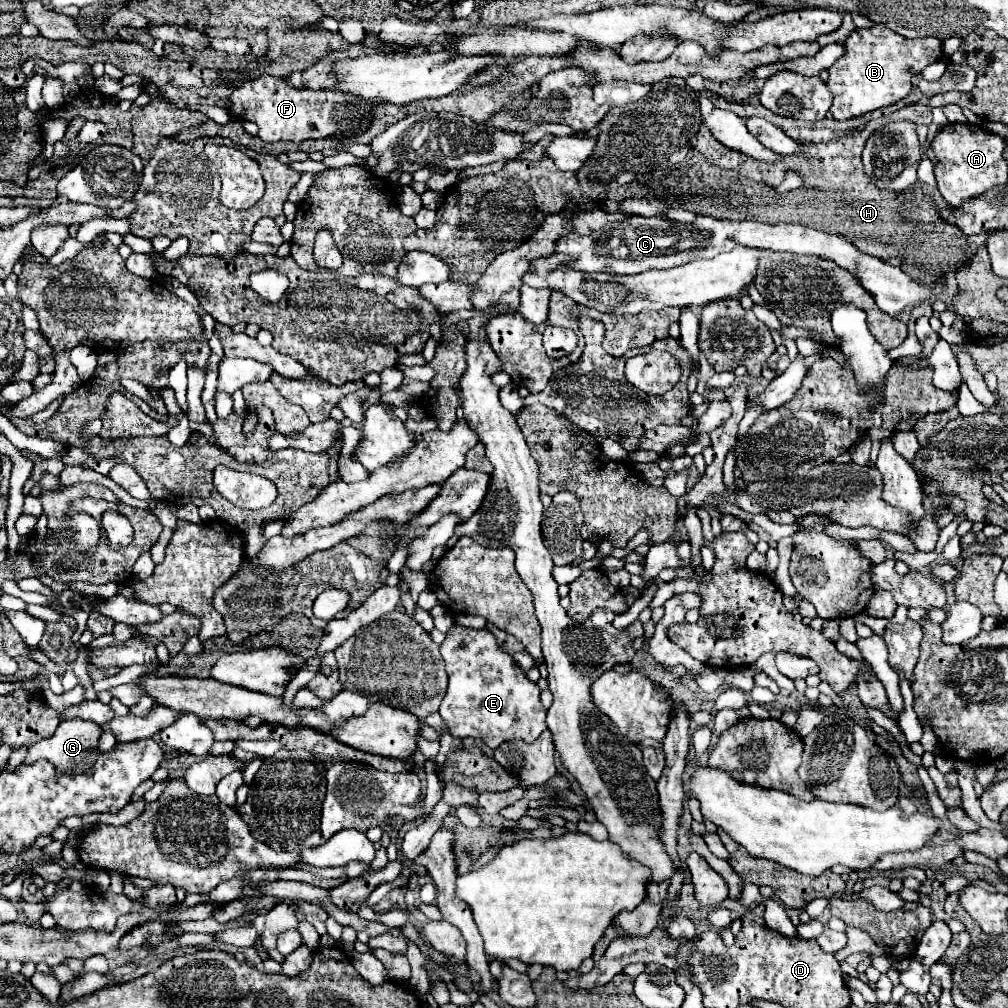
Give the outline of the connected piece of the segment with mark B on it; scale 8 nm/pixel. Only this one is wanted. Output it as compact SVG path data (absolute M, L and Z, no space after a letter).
M876 25L870 29L854 29L852 35L846 39L846 53L840 57L830 69L830 79L826 81L828 91L834 95L834 103L830 107L830 113L836 119L852 119L866 115L874 109L888 107L904 99L912 89L912 77L918 75L924 67L928 67L934 61L942 59L942 41L934 37L922 37L922 39L906 39L894 31L890 31L884 25Z

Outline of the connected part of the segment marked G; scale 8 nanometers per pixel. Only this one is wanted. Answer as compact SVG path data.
M68 719L64 723L58 725L56 733L48 739L42 739L40 743L32 745L28 751L28 757L24 759L24 763L34 763L36 759L48 759L50 763L56 765L58 771L64 773L84 773L90 769L90 765L96 761L96 757L100 755L96 745L98 745L98 737L100 737L100 725L98 723L88 723L84 719Z

